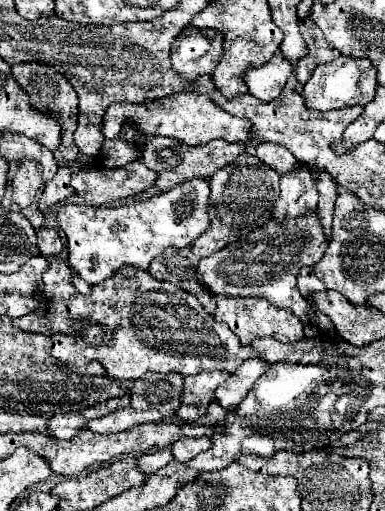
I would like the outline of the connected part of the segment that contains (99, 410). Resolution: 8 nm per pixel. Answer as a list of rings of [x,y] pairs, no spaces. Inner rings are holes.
[[[122,394],[122,396],[116,396],[116,398],[110,398],[110,400],[104,400],[96,406],[88,406],[88,408],[82,408],[82,410],[74,410],[74,412],[66,412],[66,414],[56,414],[50,418],[48,422],[48,428],[52,432],[54,438],[72,438],[80,428],[84,428],[88,424],[90,418],[98,418],[98,416],[104,416],[116,408],[122,408],[130,402],[130,394]]]

